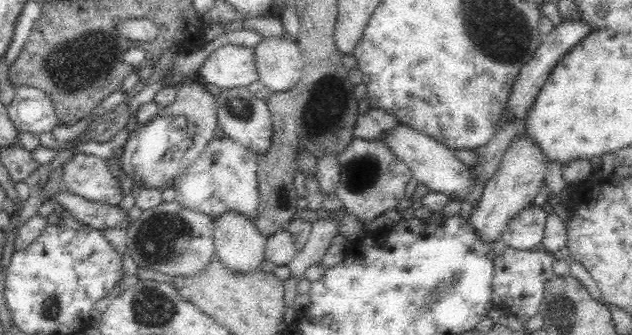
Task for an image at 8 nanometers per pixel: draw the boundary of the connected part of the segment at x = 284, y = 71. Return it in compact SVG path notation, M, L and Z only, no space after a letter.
M263 37L254 48L254 65L259 80L271 92L291 88L304 75L299 45L288 37Z

